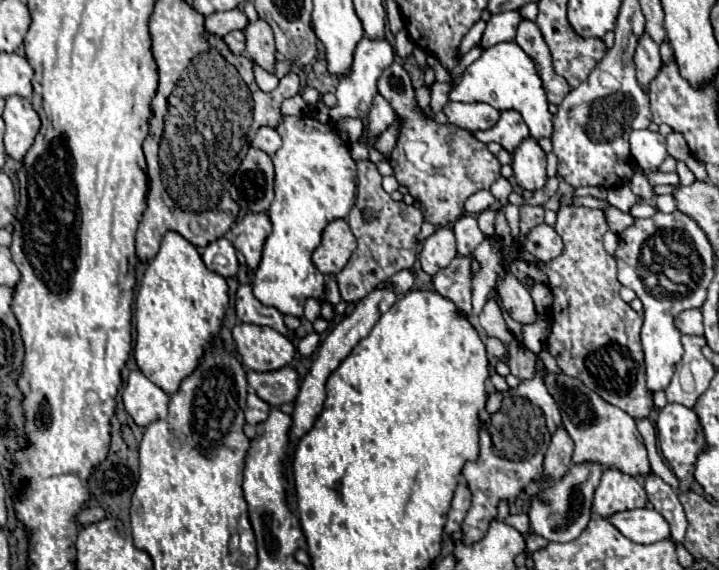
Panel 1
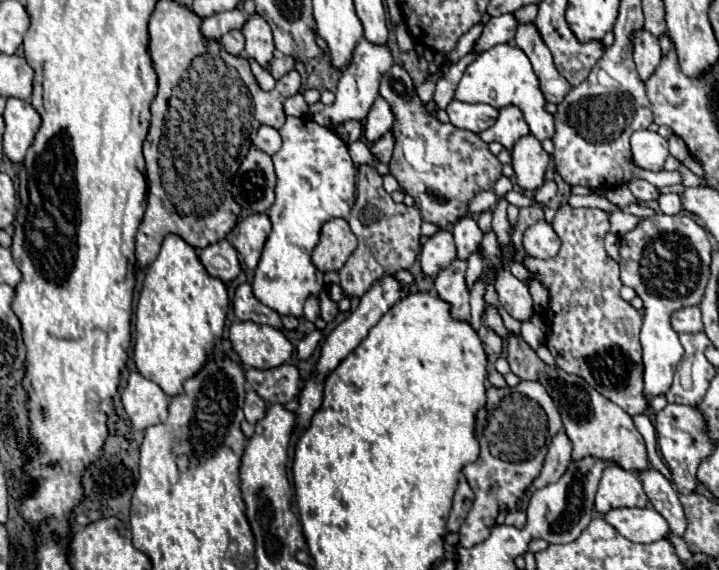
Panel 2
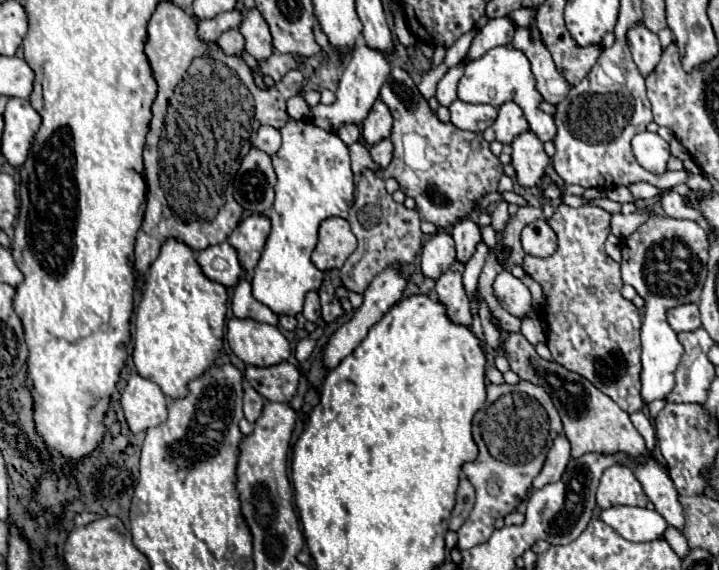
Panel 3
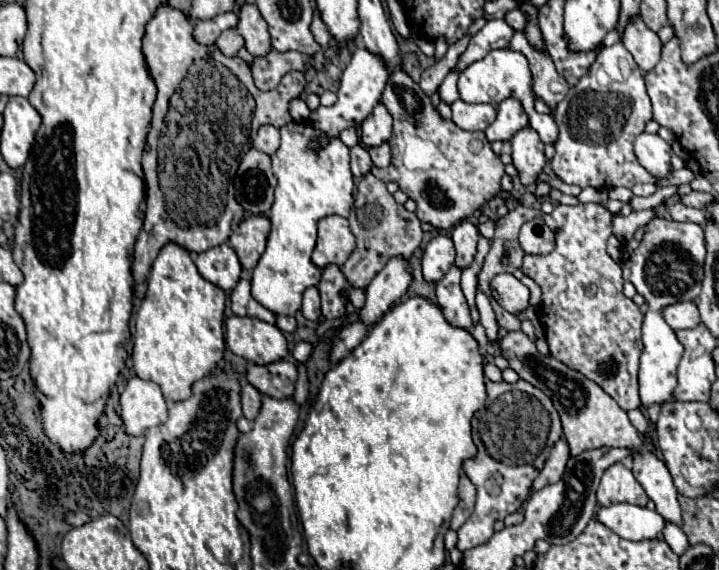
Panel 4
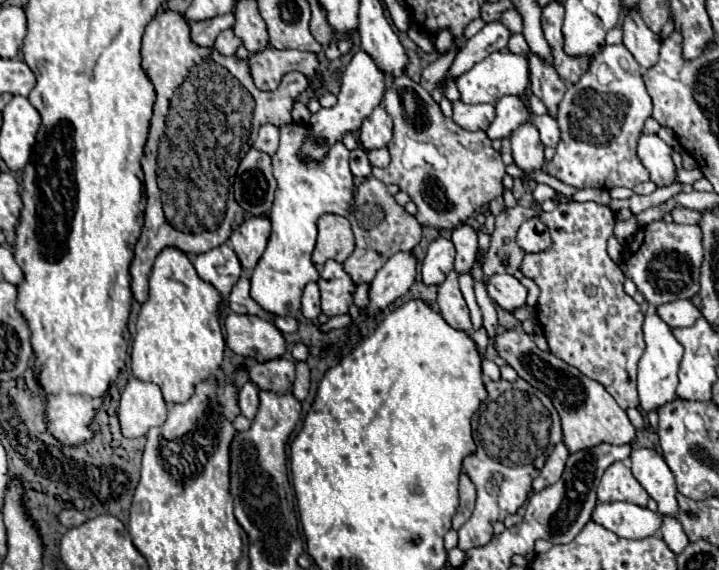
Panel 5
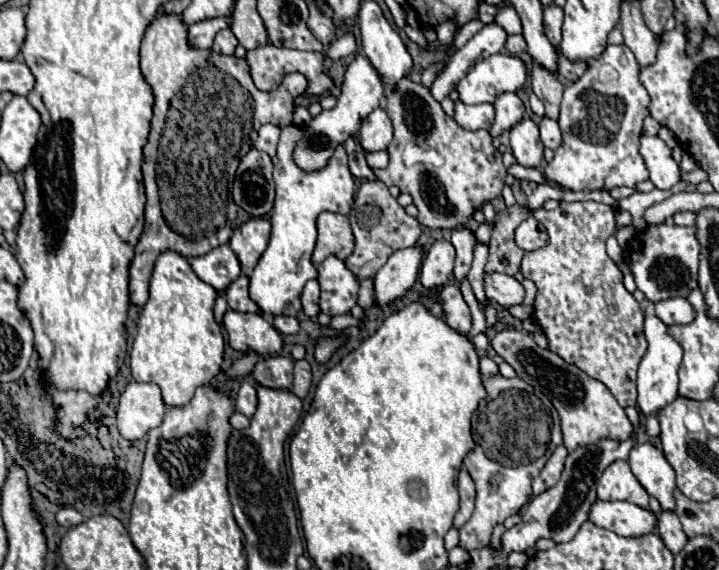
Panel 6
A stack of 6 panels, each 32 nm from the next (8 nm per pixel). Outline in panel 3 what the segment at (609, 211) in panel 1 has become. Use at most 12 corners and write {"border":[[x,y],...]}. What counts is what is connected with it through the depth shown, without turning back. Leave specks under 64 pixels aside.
{"border":[[648,210],[630,216],[612,214],[612,234],[624,240],[650,216]]}

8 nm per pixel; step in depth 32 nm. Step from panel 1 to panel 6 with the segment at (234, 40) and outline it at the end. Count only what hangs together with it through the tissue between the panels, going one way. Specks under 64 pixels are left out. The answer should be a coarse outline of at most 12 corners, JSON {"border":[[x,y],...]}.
{"border":[[230,28],[216,34],[212,50],[234,54],[238,46]]}

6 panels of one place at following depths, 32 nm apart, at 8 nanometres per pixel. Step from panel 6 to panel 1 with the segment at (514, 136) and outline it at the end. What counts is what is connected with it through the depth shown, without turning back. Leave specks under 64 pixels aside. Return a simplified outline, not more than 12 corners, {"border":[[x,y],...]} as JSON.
{"border":[[524,138],[512,154],[524,190],[546,184],[546,152]]}

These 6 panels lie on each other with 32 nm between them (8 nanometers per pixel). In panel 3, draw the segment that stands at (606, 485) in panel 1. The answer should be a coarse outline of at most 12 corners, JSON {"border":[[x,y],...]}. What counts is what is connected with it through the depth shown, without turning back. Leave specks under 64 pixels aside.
{"border":[[628,466],[606,468],[598,508],[646,506],[648,496]]}

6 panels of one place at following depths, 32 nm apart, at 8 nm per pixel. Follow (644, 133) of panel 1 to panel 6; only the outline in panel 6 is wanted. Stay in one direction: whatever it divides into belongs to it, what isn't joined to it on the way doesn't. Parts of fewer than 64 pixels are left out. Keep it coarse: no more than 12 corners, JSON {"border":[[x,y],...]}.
{"border":[[658,136],[640,138],[650,180],[670,190],[682,180],[670,148]]}

